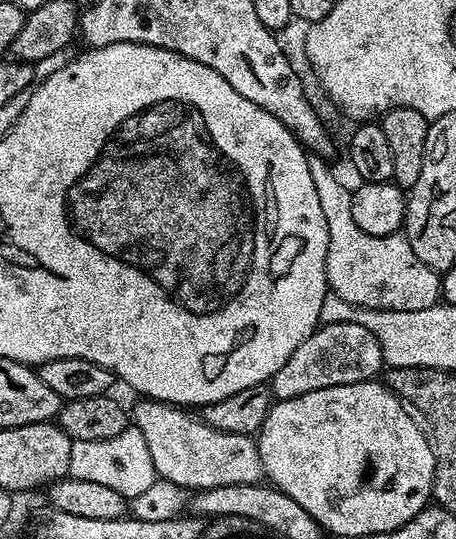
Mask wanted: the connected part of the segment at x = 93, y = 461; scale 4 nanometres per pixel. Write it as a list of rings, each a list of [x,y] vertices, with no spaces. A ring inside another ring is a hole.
[[[135,428],[123,430],[110,440],[73,441],[68,474],[78,480],[91,480],[94,484],[103,484],[105,488],[114,488],[114,492],[126,500],[138,497],[158,479],[150,448],[146,448],[142,432]]]

